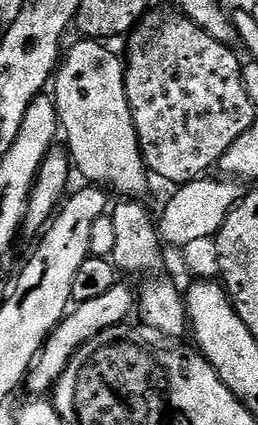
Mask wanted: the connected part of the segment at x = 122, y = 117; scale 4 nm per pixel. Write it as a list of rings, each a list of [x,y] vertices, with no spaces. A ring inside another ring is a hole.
[[[93,38],[79,39],[79,44],[74,44],[70,49],[65,49],[64,55],[61,57],[60,63],[52,77],[52,99],[54,108],[58,111],[58,123],[61,131],[66,132],[66,144],[68,155],[72,161],[73,167],[83,176],[83,181],[89,182],[94,186],[101,186],[103,189],[111,190],[115,188],[119,192],[119,197],[122,198],[138,198],[141,197],[141,192],[146,188],[146,176],[148,177],[148,169],[144,161],[142,161],[142,148],[138,144],[138,135],[136,134],[136,126],[132,122],[132,110],[128,106],[128,98],[126,97],[126,75],[124,73],[124,64],[121,59],[118,60],[112,53],[106,49],[105,43],[99,42]]]

